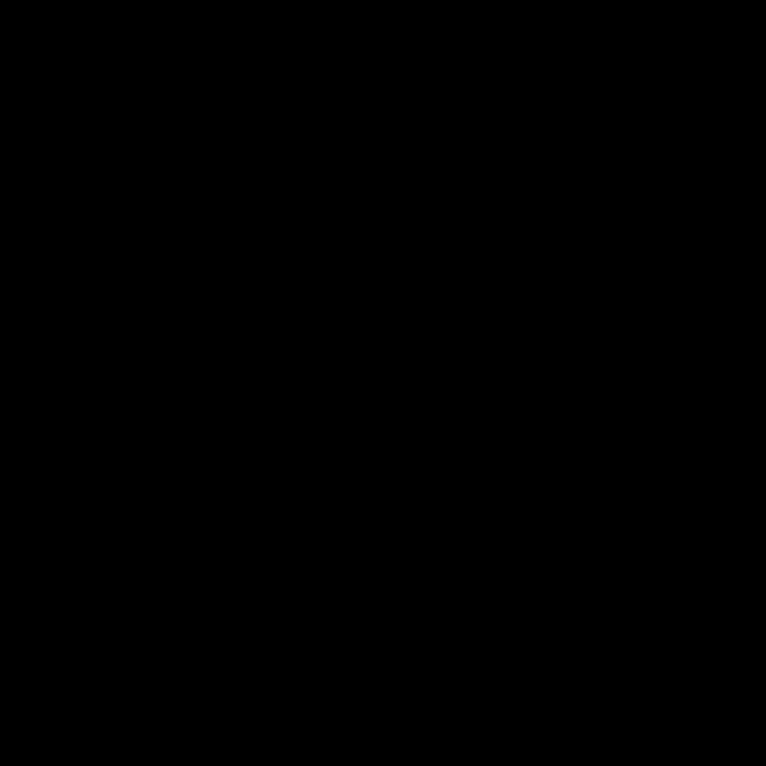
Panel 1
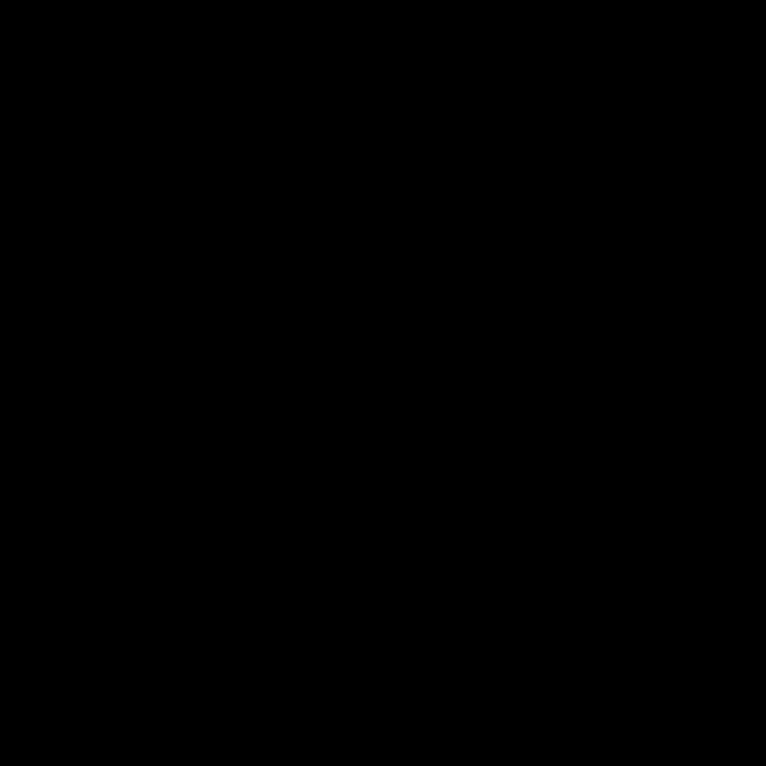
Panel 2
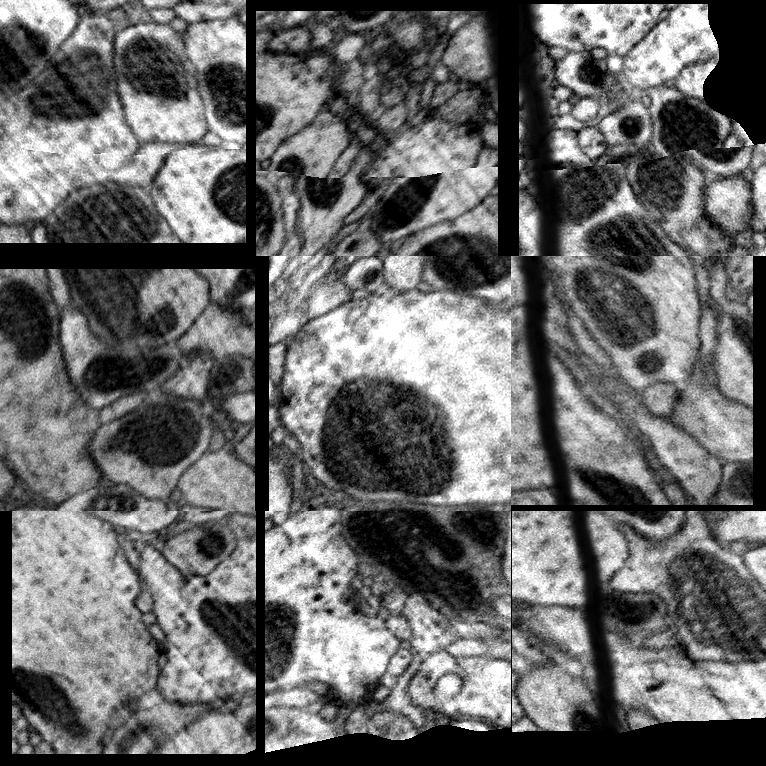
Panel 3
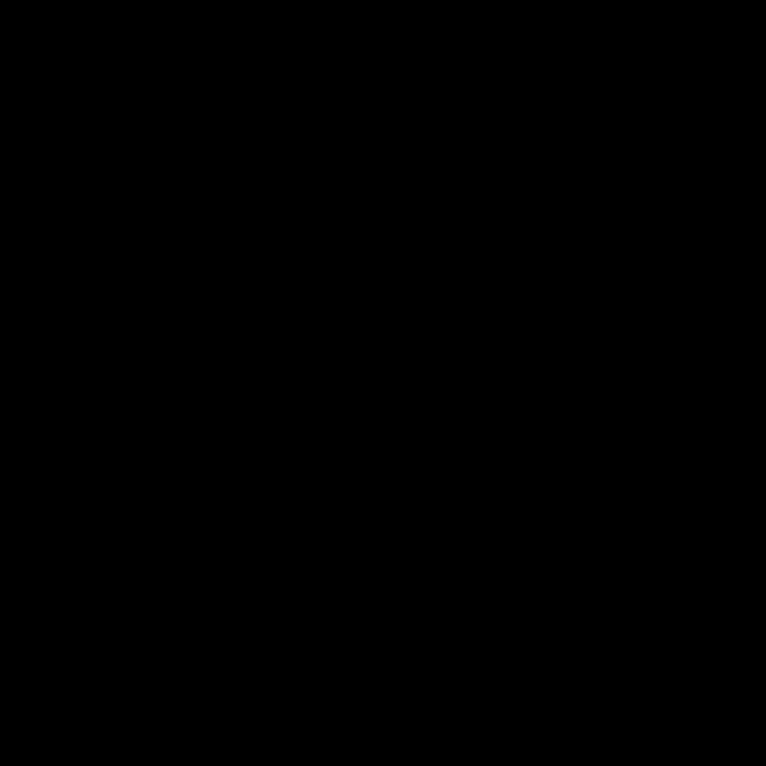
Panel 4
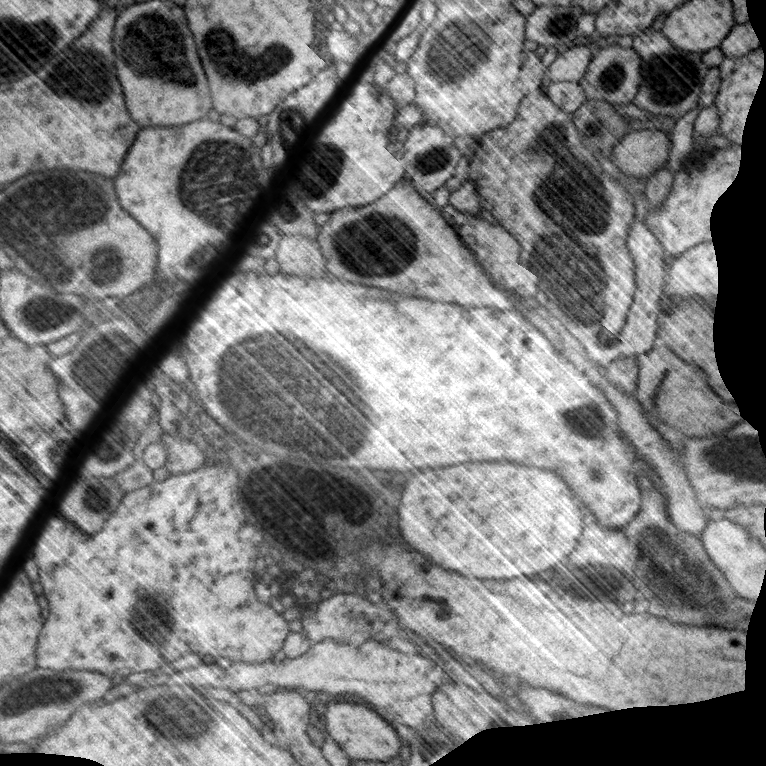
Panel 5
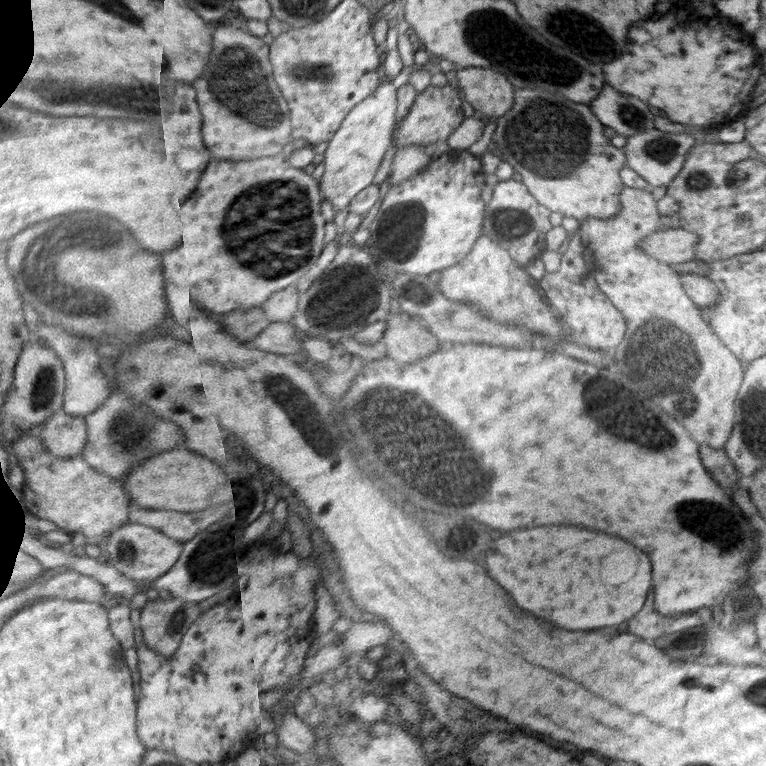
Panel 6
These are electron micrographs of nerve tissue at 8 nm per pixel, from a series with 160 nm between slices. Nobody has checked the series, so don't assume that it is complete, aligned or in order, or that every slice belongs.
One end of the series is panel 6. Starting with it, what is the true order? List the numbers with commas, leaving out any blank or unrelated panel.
6, 5, 3

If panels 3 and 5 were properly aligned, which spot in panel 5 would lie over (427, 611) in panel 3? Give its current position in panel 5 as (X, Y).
(324, 593)

